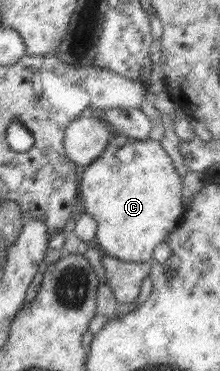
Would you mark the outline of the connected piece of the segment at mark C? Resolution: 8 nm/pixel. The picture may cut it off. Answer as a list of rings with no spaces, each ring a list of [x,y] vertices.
[[[115,133],[109,145],[87,166],[79,180],[79,197],[84,210],[97,222],[95,237],[101,254],[133,263],[153,261],[154,248],[165,242],[183,221],[186,206],[182,208],[182,181],[183,177],[176,173],[172,158],[164,151],[160,141]]]

